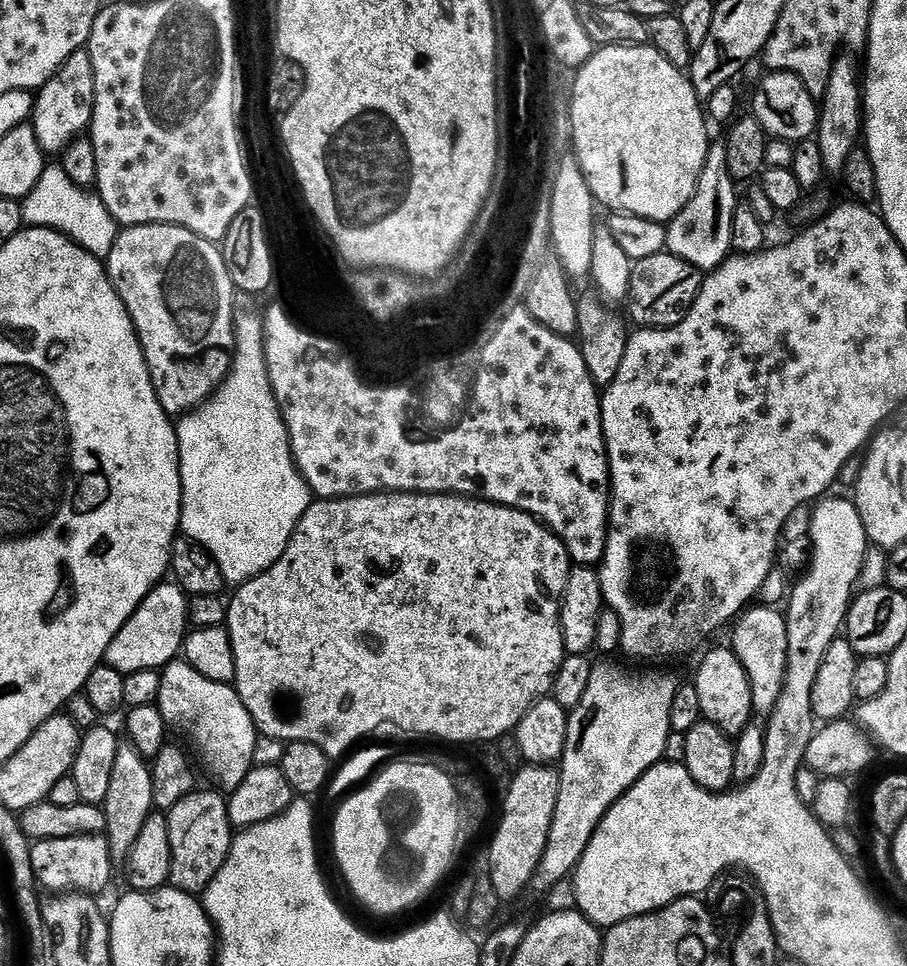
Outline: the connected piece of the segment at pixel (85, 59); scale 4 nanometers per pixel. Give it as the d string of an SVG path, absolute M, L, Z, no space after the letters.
M87 50L75 52L39 89L35 99L35 111L30 123L36 130L36 137L45 153L64 154L72 148L77 138L83 137L89 131L92 122L92 107L96 101L94 90L94 66L90 62Z

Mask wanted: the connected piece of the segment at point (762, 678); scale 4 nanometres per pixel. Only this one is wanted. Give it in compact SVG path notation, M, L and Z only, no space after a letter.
M749 607L739 617L730 647L742 662L748 681L752 683L753 705L771 706L778 702L788 669L788 622L783 611L775 612L772 608L756 607Z

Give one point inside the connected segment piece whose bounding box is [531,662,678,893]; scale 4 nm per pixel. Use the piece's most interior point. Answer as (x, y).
(620, 730)

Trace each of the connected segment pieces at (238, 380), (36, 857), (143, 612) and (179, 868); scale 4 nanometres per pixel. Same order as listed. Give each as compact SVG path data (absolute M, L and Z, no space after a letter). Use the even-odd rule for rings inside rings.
M259 327L248 328L239 333L236 338L234 349L234 371L228 379L220 385L214 398L209 399L198 411L189 414L176 424L176 437L180 439L180 477L184 487L184 513L180 515L180 526L183 535L190 540L196 540L208 551L218 562L222 570L225 581L229 585L239 586L260 576L268 568L273 568L282 558L282 554L288 549L288 544L292 541L299 520L303 517L304 504L307 500L304 485L296 479L296 473L288 461L287 445L284 439L284 418L279 412L279 403L273 395L273 391L268 390L268 382L265 380L264 366L261 363L261 355L264 352L264 333Z
M103 835L71 836L70 838L54 838L38 840L32 844L32 865L34 874L41 889L49 888L52 892L104 892L112 880L112 856L114 850Z
M161 582L146 599L108 647L107 667L125 674L155 668L163 670L181 655L190 631L190 597L179 584ZM169 583L169 584L168 584ZM189 624L189 625L188 625Z
M194 790L178 806L167 813L172 851L171 887L203 894L232 854L234 829L228 817L227 799L219 791Z

